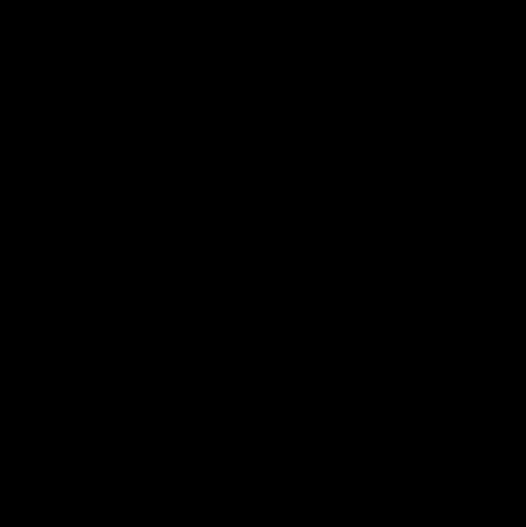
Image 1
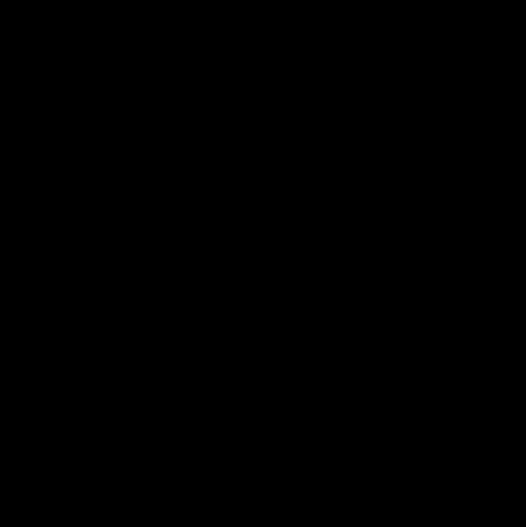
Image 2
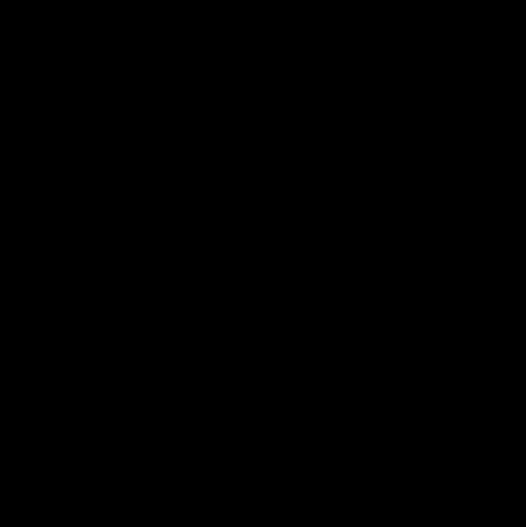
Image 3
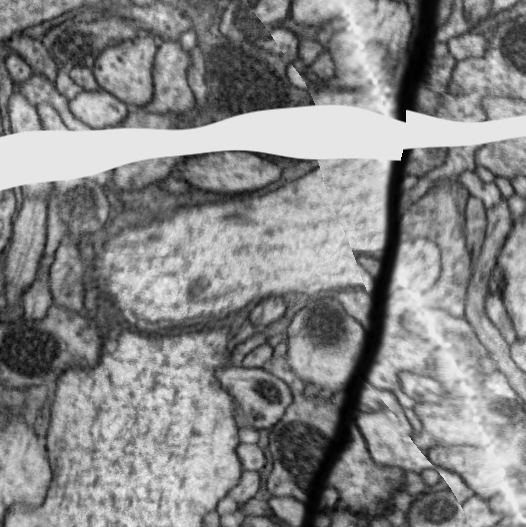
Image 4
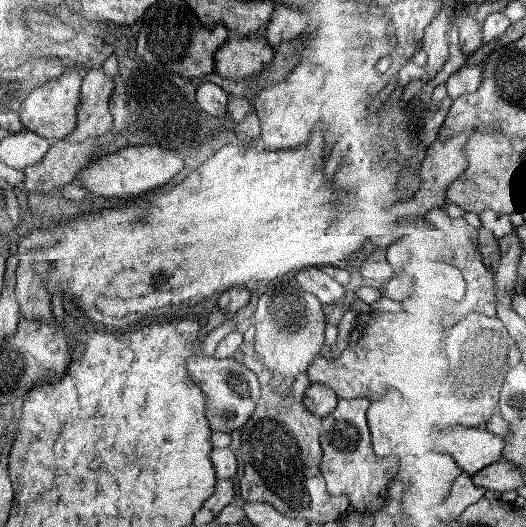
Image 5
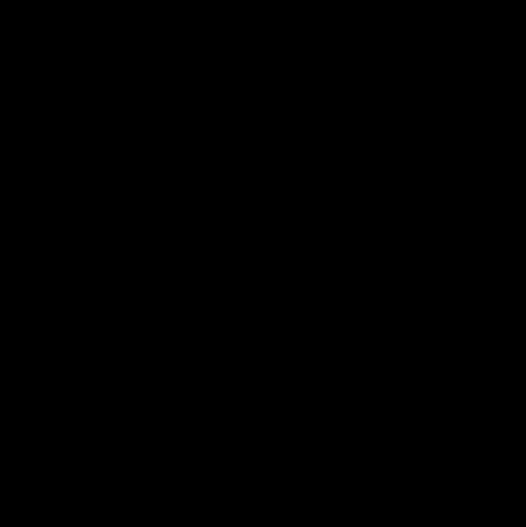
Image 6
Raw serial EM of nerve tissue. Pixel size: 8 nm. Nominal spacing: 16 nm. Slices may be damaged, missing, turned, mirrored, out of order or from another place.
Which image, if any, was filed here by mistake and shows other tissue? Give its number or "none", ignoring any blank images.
none

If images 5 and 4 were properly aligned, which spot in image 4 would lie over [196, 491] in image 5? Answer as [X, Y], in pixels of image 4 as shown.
[222, 481]

